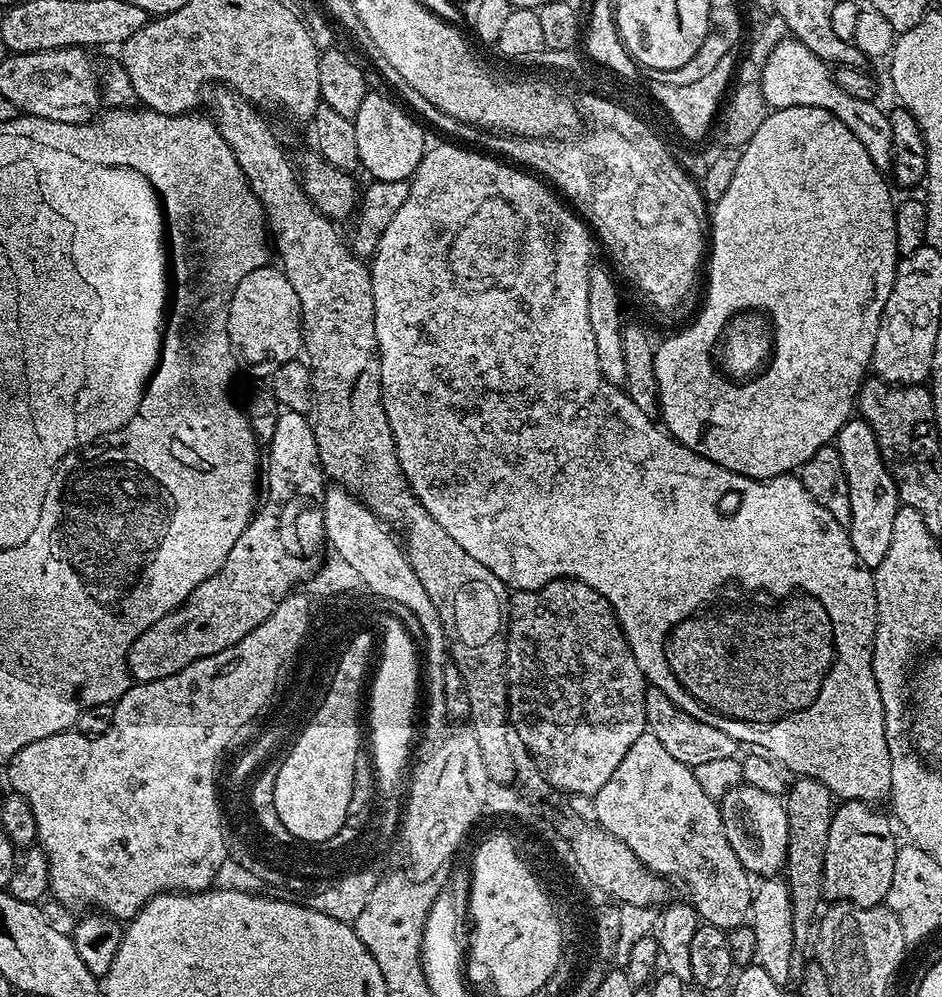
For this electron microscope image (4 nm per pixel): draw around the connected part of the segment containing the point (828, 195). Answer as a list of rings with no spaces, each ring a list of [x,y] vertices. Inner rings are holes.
[[[790,106],[769,111],[762,126],[758,127],[748,144],[740,148],[734,179],[730,181],[726,194],[718,198],[718,202],[710,212],[710,255],[706,260],[708,297],[706,295],[703,297],[702,307],[694,316],[696,321],[689,328],[666,337],[664,341],[661,339],[656,346],[654,374],[658,378],[659,419],[668,435],[674,437],[682,446],[694,450],[702,458],[710,458],[710,462],[734,474],[742,474],[755,480],[769,480],[775,476],[795,473],[807,460],[814,458],[818,450],[829,447],[835,441],[840,427],[853,415],[860,386],[864,383],[872,362],[872,351],[882,310],[886,306],[886,298],[890,298],[890,290],[896,277],[898,263],[894,234],[896,204],[894,199],[892,200],[891,190],[888,189],[889,181],[886,176],[884,181],[884,176],[885,173],[881,168],[870,162],[870,154],[866,154],[862,142],[858,142],[858,138],[854,138],[854,134],[850,134],[850,130],[846,130],[846,126],[842,126],[842,122],[838,122],[834,114],[810,106]],[[749,310],[763,310],[766,313],[774,333],[774,347],[771,350],[770,363],[759,375],[747,382],[733,382],[718,371],[716,364],[712,365],[712,347],[714,349],[717,347],[729,320]]]

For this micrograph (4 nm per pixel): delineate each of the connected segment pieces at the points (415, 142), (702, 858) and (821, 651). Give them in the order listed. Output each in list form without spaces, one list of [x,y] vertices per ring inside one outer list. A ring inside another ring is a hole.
[[[376,90],[369,91],[366,98],[362,98],[362,106],[358,106],[358,114],[354,118],[354,134],[358,141],[358,158],[360,168],[369,172],[372,180],[382,182],[398,182],[399,180],[411,181],[416,175],[416,167],[422,162],[426,151],[424,132],[420,124],[408,112],[403,112],[388,96]]]
[[[645,730],[638,742],[626,750],[626,758],[622,758],[618,770],[610,774],[610,782],[598,790],[594,804],[595,823],[614,834],[614,838],[626,842],[638,862],[669,882],[680,879],[684,883],[689,896],[687,899],[703,923],[727,930],[736,928],[749,919],[754,880],[742,862],[738,862],[738,854],[734,854],[726,842],[719,803],[712,800],[710,794],[702,790],[702,786],[698,786],[695,771],[687,764],[678,762],[678,758],[673,758],[652,732]]]
[[[736,590],[724,592],[730,594],[734,602],[720,612],[685,612],[668,624],[672,634],[666,640],[666,664],[674,678],[688,684],[702,702],[709,697],[719,701],[736,720],[769,724],[808,708],[839,649],[828,605],[806,598],[780,612],[736,612]]]

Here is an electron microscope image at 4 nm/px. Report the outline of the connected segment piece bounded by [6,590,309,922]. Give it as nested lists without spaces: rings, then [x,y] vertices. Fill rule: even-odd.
[[[300,590],[293,591],[291,596],[287,596],[278,606],[278,610],[274,610],[274,614],[270,614],[270,618],[266,618],[266,622],[262,622],[262,626],[258,626],[250,634],[246,634],[246,638],[242,638],[242,642],[238,642],[234,646],[230,646],[226,650],[222,650],[213,656],[207,656],[201,660],[196,660],[190,666],[186,666],[182,670],[178,670],[178,674],[172,674],[170,678],[158,678],[158,682],[146,682],[145,684],[133,683],[132,687],[126,690],[126,694],[122,694],[122,698],[117,700],[112,712],[112,725],[105,730],[101,736],[83,736],[77,730],[69,730],[59,732],[58,734],[50,734],[50,738],[38,738],[38,742],[30,742],[30,746],[22,746],[22,750],[18,750],[18,754],[14,754],[11,760],[7,761],[8,768],[8,784],[15,795],[26,798],[26,802],[30,802],[30,810],[34,810],[34,822],[36,823],[36,839],[38,846],[46,854],[48,865],[50,866],[50,882],[48,883],[48,891],[51,899],[56,899],[58,903],[65,904],[68,908],[73,908],[76,914],[83,913],[85,910],[95,910],[97,913],[113,916],[115,920],[127,922],[132,917],[138,915],[140,911],[146,907],[149,902],[156,896],[160,896],[163,892],[173,894],[184,894],[187,888],[202,888],[208,881],[212,879],[212,873],[216,872],[216,868],[220,867],[221,856],[225,852],[224,840],[220,838],[220,820],[216,811],[216,801],[213,800],[212,790],[212,764],[216,764],[216,756],[220,756],[220,748],[224,748],[224,744],[228,744],[228,736],[232,736],[232,732],[236,732],[236,728],[240,728],[240,724],[244,724],[244,720],[248,720],[248,716],[252,716],[252,712],[256,712],[256,708],[260,708],[260,704],[264,704],[264,696],[268,696],[268,692],[272,692],[272,680],[276,680],[276,672],[280,672],[280,664],[284,664],[284,660],[288,660],[288,652],[292,652],[292,648],[296,649],[298,643],[302,643],[309,635],[308,632],[308,600],[300,593]]]

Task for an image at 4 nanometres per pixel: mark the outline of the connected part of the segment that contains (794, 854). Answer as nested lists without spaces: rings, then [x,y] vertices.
[[[797,777],[789,785],[784,801],[787,810],[787,862],[784,867],[786,883],[791,890],[791,925],[794,928],[794,949],[790,954],[791,981],[803,979],[814,936],[814,925],[821,907],[824,880],[824,856],[829,833],[834,797],[829,788],[816,779]]]

